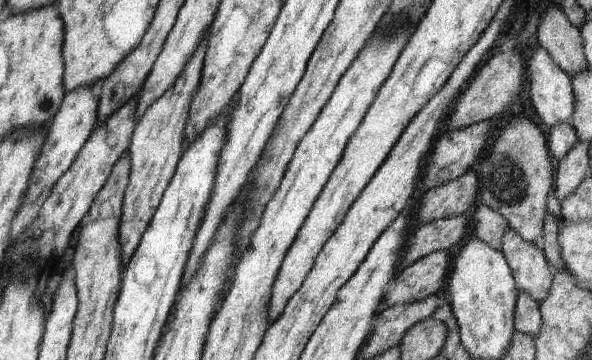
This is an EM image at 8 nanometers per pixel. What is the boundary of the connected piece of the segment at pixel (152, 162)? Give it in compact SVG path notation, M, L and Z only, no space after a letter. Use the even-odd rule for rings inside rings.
M208 30L196 52L189 58L182 74L174 86L168 89L137 122L134 129L128 154L131 171L124 193L122 214L118 229L121 266L126 268L132 255L140 244L144 231L148 228L164 191L174 176L180 157L183 155L183 132L188 118L189 108L200 84L200 77L207 49Z

